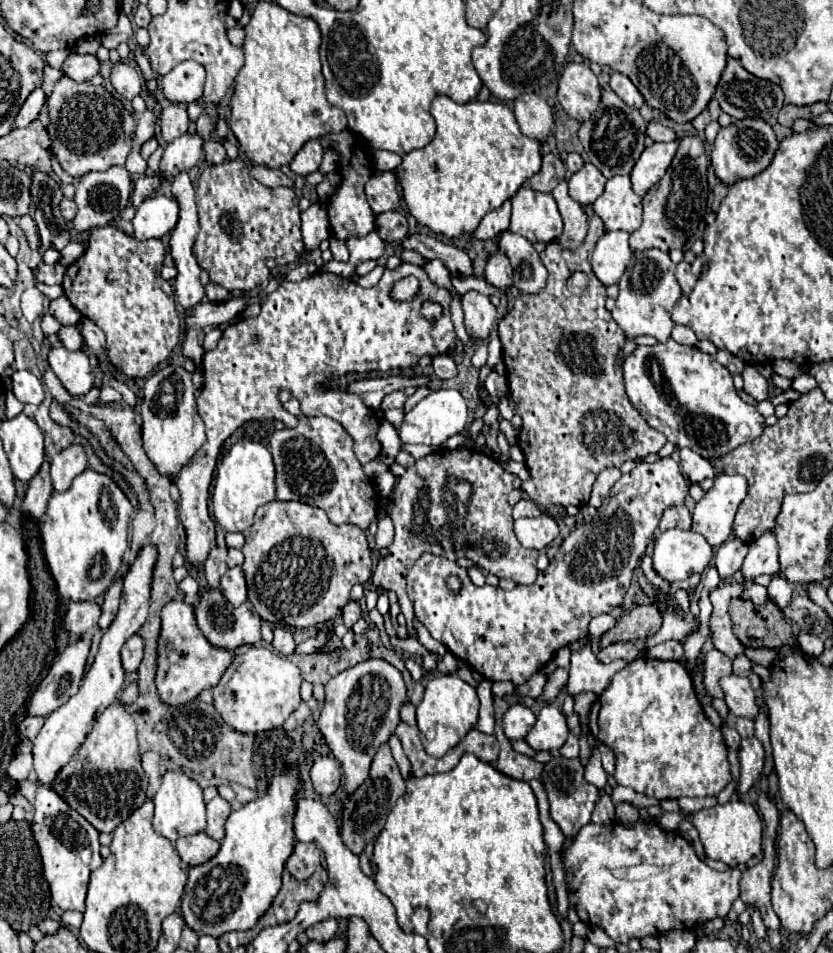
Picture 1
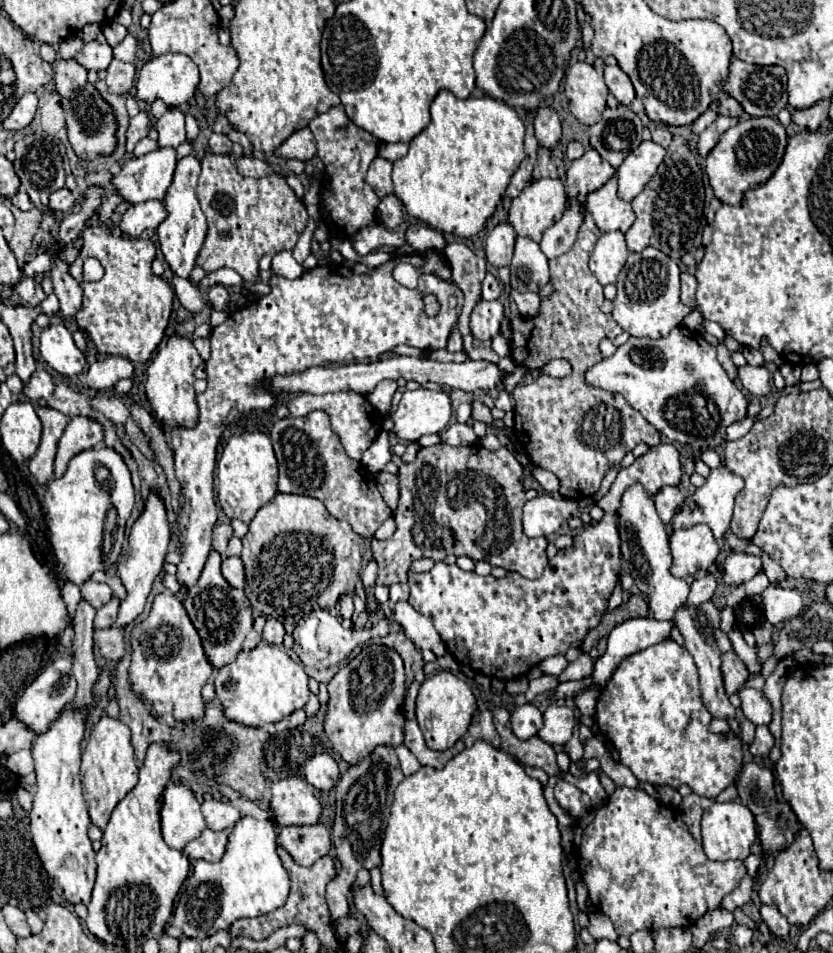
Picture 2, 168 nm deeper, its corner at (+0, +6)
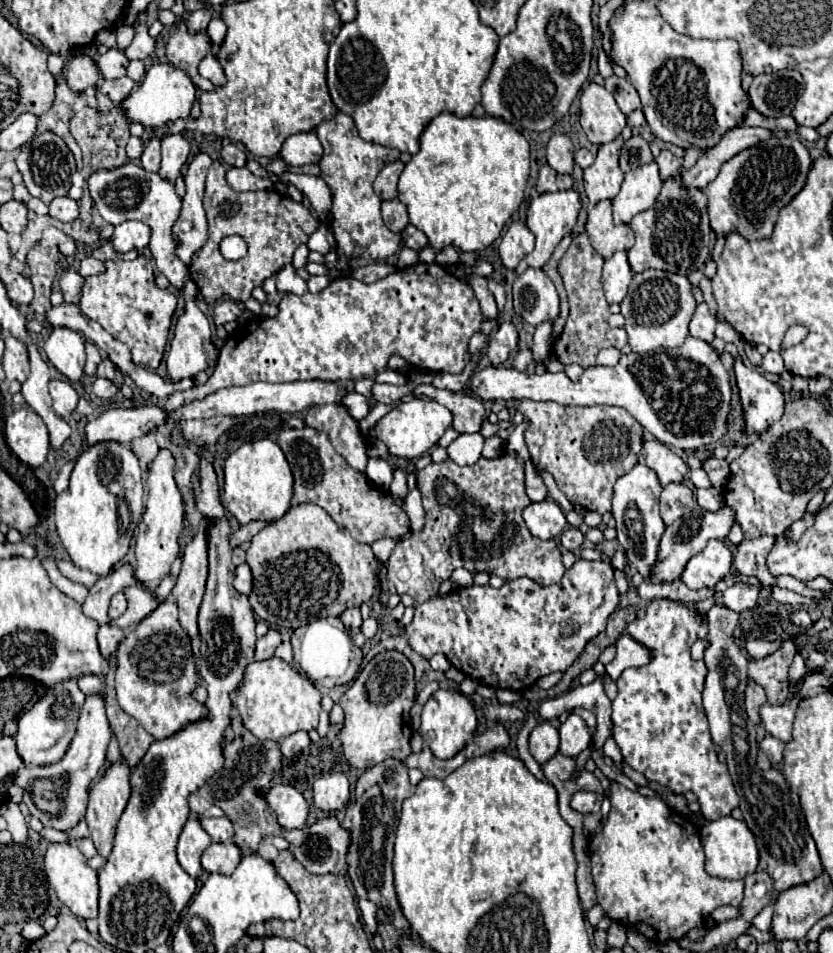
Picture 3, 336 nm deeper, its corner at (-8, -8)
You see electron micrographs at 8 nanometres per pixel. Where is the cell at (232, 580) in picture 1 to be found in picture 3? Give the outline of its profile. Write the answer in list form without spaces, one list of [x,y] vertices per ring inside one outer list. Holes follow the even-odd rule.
[[[248,564],[236,566],[236,572],[234,572],[234,588],[240,594],[246,594],[246,596],[252,592],[252,574],[250,574],[250,566]]]

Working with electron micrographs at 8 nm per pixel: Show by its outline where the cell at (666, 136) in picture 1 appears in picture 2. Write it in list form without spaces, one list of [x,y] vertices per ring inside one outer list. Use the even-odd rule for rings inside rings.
[[[658,124],[658,126],[652,130],[652,140],[654,140],[656,144],[660,144],[662,148],[668,148],[668,146],[670,146],[670,142],[672,142],[672,134],[668,132],[668,128],[666,128],[666,126]]]

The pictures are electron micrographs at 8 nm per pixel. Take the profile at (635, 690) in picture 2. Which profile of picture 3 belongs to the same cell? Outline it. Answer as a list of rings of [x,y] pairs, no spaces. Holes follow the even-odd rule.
[[[656,600],[648,606],[644,618],[636,618],[626,630],[632,638],[640,640],[652,650],[652,662],[642,668],[628,668],[618,678],[618,696],[612,702],[612,738],[622,750],[624,762],[636,772],[644,774],[646,780],[658,782],[674,794],[684,794],[692,790],[698,796],[700,810],[706,820],[716,820],[728,816],[732,808],[738,806],[738,794],[734,790],[728,766],[716,756],[714,742],[708,730],[708,720],[702,708],[702,688],[706,678],[706,666],[702,660],[694,662],[690,658],[690,646],[704,638],[708,632],[706,618],[690,608],[684,608],[672,600]]]

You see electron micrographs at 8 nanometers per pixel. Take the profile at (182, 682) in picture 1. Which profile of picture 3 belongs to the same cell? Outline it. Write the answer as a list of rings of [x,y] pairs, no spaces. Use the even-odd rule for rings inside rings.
[[[164,600],[148,618],[144,618],[140,626],[120,642],[116,656],[118,704],[156,740],[170,738],[188,724],[210,718],[208,708],[192,696],[200,676],[196,672],[190,638],[178,622],[178,606],[174,600]]]

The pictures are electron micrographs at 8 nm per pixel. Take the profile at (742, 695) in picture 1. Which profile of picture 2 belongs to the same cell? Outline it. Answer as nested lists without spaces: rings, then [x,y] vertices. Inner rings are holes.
[[[742,688],[740,690],[740,698],[742,698],[744,716],[750,722],[754,722],[756,726],[758,724],[770,724],[770,720],[772,720],[772,706],[770,706],[768,698],[760,690]]]

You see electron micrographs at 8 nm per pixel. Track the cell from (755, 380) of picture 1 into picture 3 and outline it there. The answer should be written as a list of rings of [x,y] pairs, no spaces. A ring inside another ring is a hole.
[[[736,360],[734,374],[740,388],[746,430],[760,434],[782,416],[784,394],[774,382],[760,376],[754,368],[748,368],[742,360]]]

